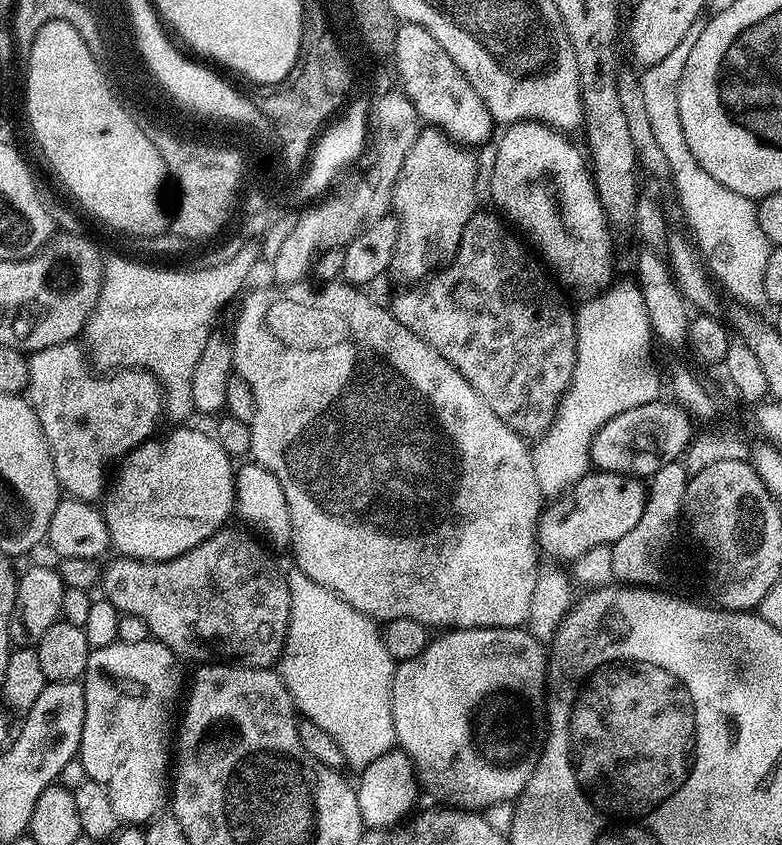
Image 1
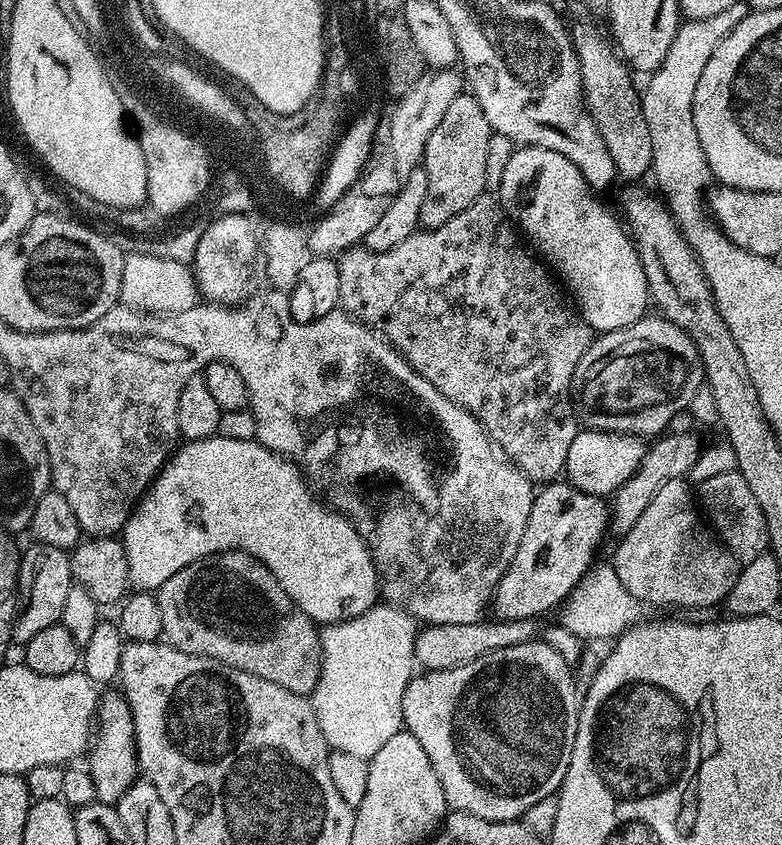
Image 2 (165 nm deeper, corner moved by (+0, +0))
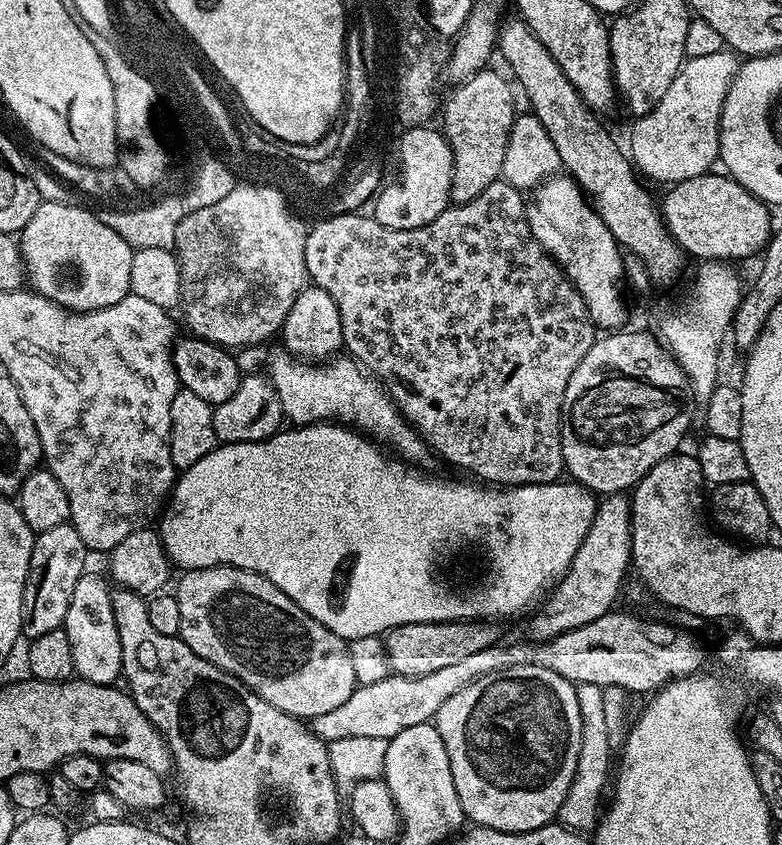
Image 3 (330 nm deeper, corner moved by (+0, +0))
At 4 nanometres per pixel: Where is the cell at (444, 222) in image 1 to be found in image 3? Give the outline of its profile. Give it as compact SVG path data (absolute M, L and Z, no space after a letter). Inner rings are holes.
M491 70L476 72L463 84L455 85L451 89L452 97L445 104L443 101L442 131L452 147L452 185L449 192L452 204L465 204L478 198L486 186L501 179L507 140L518 115L518 108L512 101L513 85L509 84Z

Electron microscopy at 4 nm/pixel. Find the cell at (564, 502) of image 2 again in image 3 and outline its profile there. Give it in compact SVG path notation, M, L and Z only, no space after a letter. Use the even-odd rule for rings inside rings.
M478 620L458 622L414 622L389 628L383 637L384 653L388 655L389 669L398 676L422 676L443 670L478 650L486 650L501 639L497 625Z

